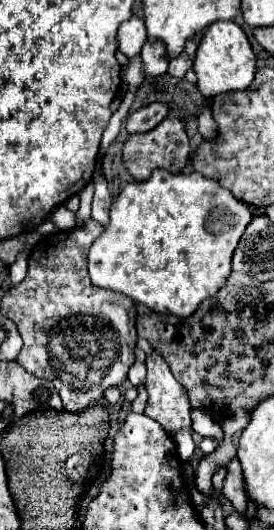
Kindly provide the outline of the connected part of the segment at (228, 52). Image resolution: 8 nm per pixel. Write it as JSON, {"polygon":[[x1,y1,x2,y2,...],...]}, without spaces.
{"polygon":[[216,21,206,31,198,45,194,71,198,77,198,89,206,97,228,91,244,91,250,87,256,73,256,55,246,33,234,21]]}

